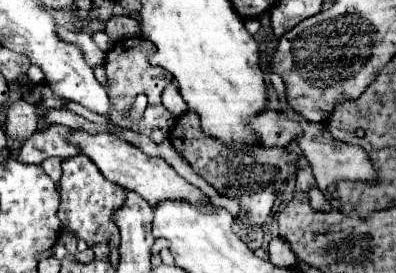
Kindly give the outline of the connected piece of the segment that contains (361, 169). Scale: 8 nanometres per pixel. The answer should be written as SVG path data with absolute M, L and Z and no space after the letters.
M288 109L284 113L288 117L300 121L304 127L304 135L298 139L298 145L300 145L302 153L306 155L308 163L312 165L312 173L314 173L316 183L322 193L326 193L326 187L330 187L332 183L338 183L338 181L362 181L362 183L376 183L378 181L376 171L372 169L372 161L360 145L348 145L342 141L336 141L328 131L324 131L326 127L322 123L308 123L292 109Z

